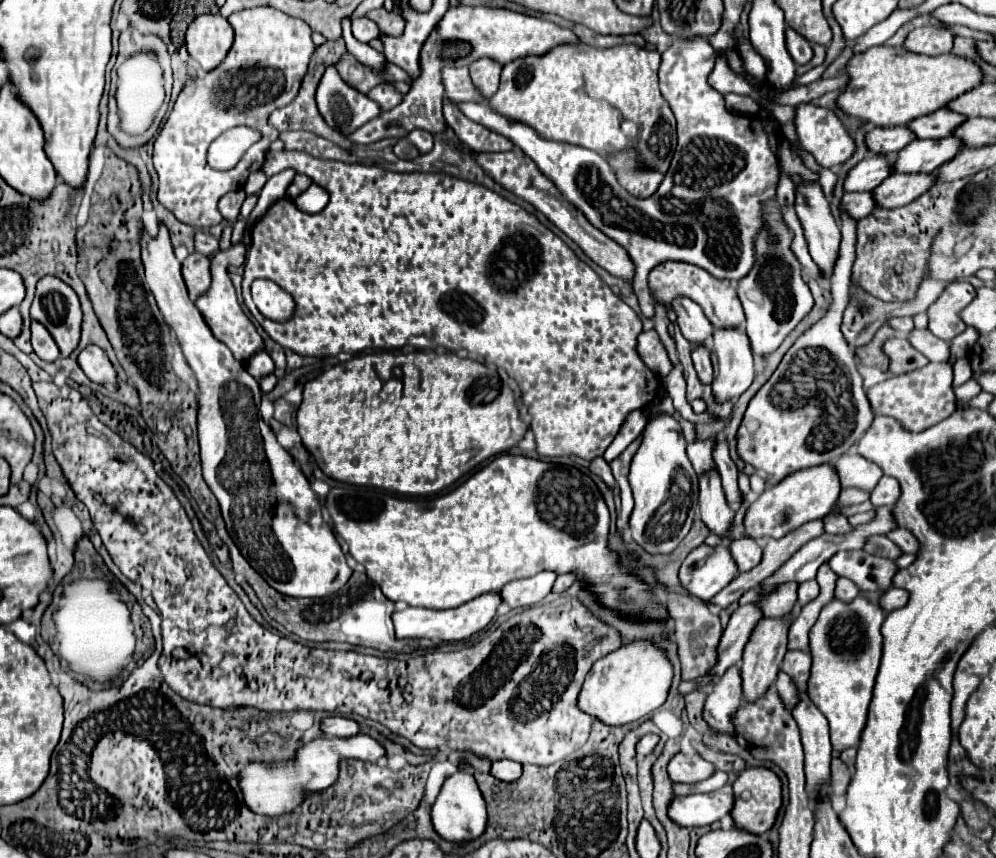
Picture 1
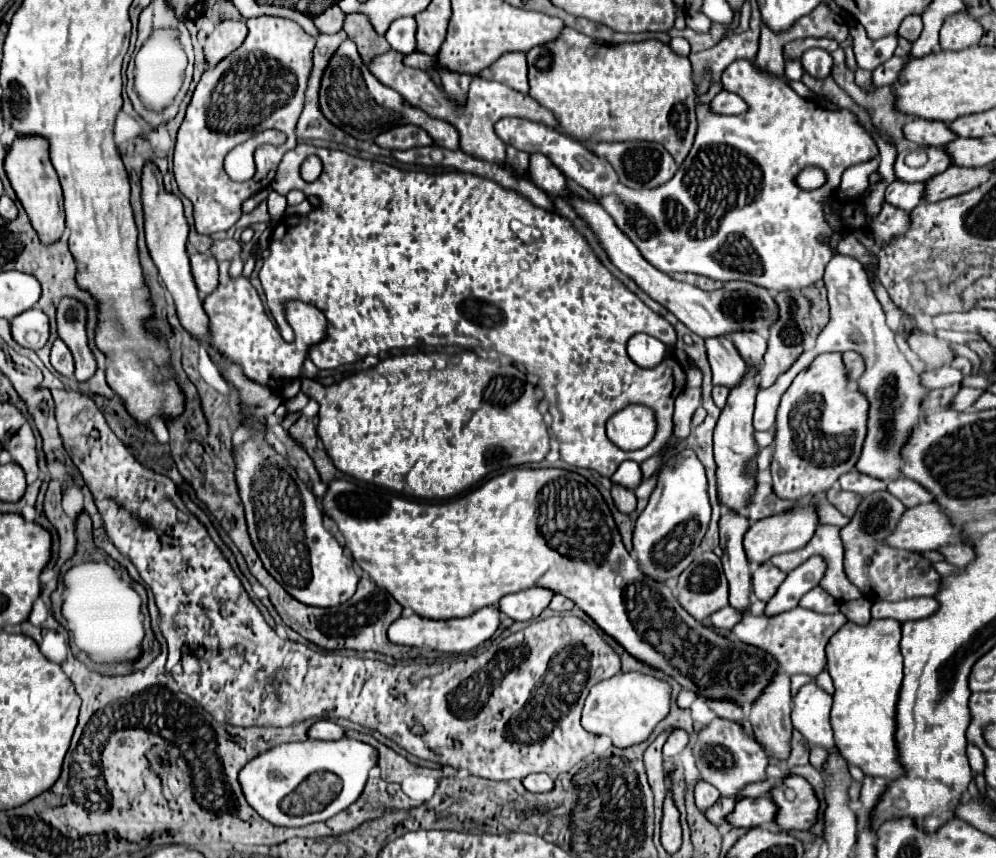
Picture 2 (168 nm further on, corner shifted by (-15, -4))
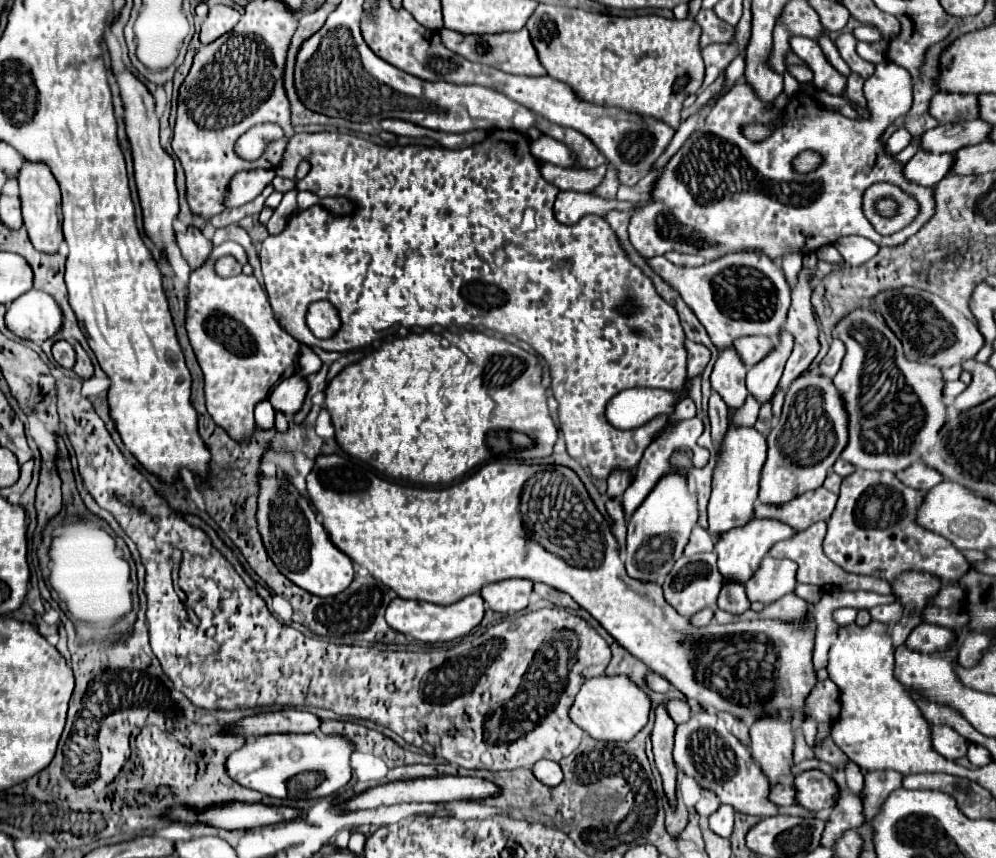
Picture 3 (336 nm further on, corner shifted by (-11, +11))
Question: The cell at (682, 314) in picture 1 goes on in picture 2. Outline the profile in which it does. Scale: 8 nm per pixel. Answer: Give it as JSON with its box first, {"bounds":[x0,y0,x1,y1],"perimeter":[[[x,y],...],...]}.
{"bounds":[705,336,747,390],"perimeter":[[[719,336],[719,338],[705,340],[705,346],[707,346],[709,364],[713,370],[713,384],[725,386],[727,390],[733,390],[735,386],[739,386],[739,382],[747,372],[747,364],[739,356],[733,342],[729,342],[729,338],[725,336]]]}

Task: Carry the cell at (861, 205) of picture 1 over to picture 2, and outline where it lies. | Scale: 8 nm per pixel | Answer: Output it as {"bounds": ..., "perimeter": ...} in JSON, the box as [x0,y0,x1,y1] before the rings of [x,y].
{"bounds":[885,180,925,210],"perimeter":[[[893,180],[885,190],[885,200],[903,210],[913,210],[925,198],[923,182],[903,182]]]}

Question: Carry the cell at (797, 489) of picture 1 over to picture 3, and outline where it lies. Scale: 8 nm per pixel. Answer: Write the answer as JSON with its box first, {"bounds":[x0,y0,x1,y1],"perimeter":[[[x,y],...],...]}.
{"bounds":[715,517,795,583],"perimeter":[[[751,517],[751,521],[739,529],[731,529],[731,533],[723,533],[723,537],[719,537],[719,541],[715,541],[715,551],[719,555],[719,571],[721,571],[723,579],[745,583],[753,575],[753,571],[759,567],[761,559],[767,555],[771,545],[775,545],[777,541],[789,539],[793,535],[795,535],[795,531],[791,529],[791,525],[787,527],[787,525],[783,525],[783,521],[757,519],[757,517]]]}

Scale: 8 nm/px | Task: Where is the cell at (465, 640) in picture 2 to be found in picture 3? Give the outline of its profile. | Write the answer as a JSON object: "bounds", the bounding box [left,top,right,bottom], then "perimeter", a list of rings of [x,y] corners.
{"bounds":[385,593,485,643],"perimeter":[[[479,593],[467,595],[465,599],[453,603],[453,605],[435,605],[435,603],[425,603],[425,601],[409,601],[409,599],[401,599],[395,597],[385,613],[387,623],[405,635],[411,635],[417,641],[423,643],[439,643],[439,641],[453,641],[457,637],[467,635],[471,629],[475,629],[481,619],[485,617],[485,601]]]}

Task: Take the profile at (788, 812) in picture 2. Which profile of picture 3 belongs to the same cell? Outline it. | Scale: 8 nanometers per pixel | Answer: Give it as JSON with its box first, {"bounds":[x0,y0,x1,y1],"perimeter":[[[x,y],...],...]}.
{"bounds":[793,771,837,813],"perimeter":[[[803,771],[793,779],[797,791],[797,805],[809,809],[811,813],[819,813],[823,809],[831,809],[837,795],[835,781],[821,771]]]}

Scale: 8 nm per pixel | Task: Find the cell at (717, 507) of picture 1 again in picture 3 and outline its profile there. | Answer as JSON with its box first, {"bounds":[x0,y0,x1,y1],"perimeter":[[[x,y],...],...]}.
{"bounds":[717,585,751,613],"perimeter":[[[723,585],[717,605],[719,609],[729,611],[729,613],[743,613],[749,609],[751,603],[747,601],[743,585]]]}

